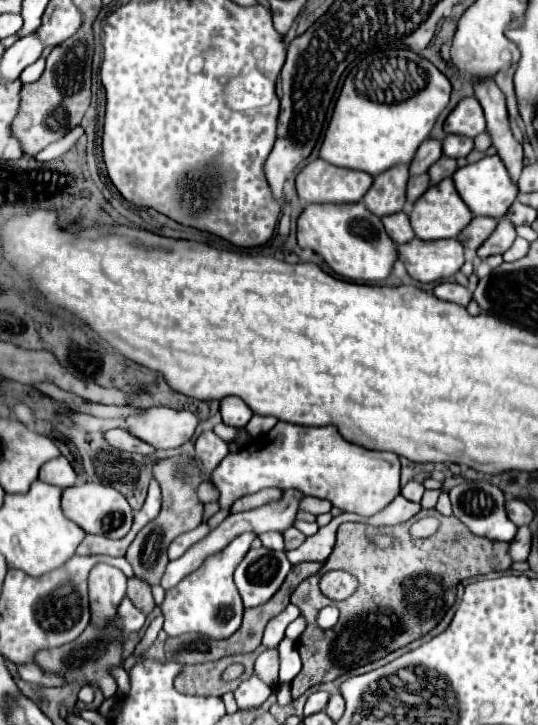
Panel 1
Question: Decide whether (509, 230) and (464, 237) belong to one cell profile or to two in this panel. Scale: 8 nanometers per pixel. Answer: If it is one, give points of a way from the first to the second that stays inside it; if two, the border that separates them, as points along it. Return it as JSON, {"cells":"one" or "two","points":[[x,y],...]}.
{"cells":"two","points":[[474,252],[491,236],[491,233],[493,233],[493,231],[497,228],[498,220]]}

